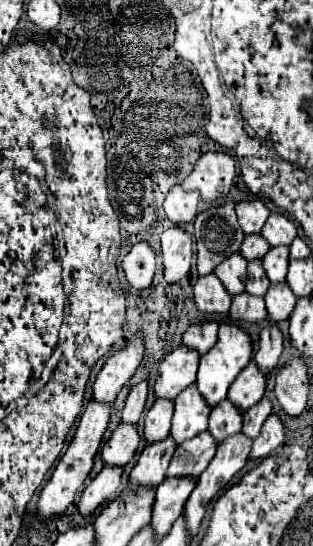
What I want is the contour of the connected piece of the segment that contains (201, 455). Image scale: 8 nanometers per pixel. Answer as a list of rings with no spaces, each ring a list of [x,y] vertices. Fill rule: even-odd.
[[[199,434],[199,438],[191,438],[183,442],[183,446],[177,446],[167,478],[199,478],[211,458],[215,456],[217,442],[211,438],[211,434]]]

